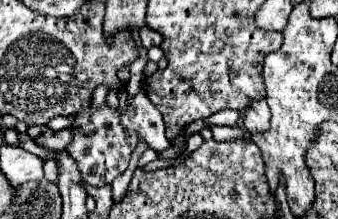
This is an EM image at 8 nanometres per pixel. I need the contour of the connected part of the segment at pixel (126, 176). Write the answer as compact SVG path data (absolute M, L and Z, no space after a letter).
M139 142L139 146L135 146L135 154L131 154L131 162L129 162L127 170L125 170L113 184L111 184L111 186L113 186L113 200L115 200L115 202L121 200L121 196L125 194L125 190L127 190L131 178L133 178L133 172L137 170L139 158L141 158L141 154L143 154L145 150L147 150L147 146L143 146L143 142Z

